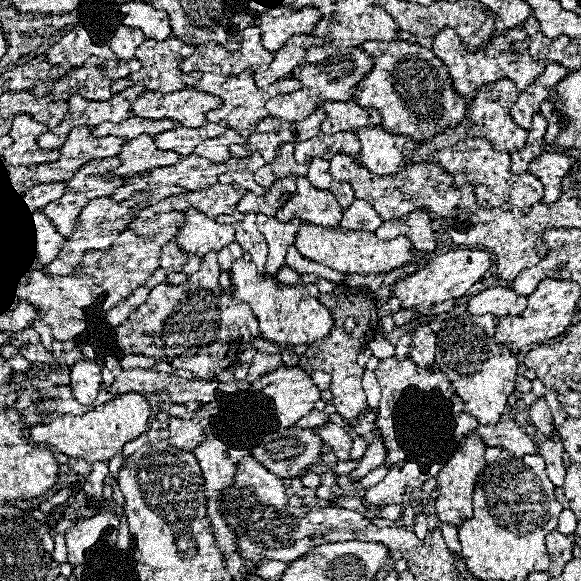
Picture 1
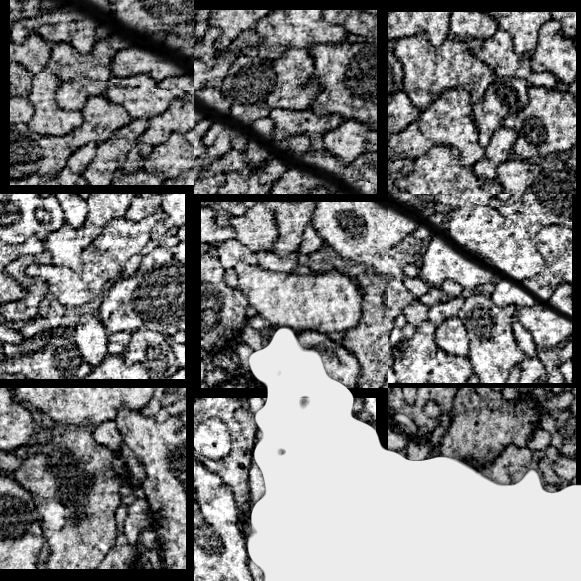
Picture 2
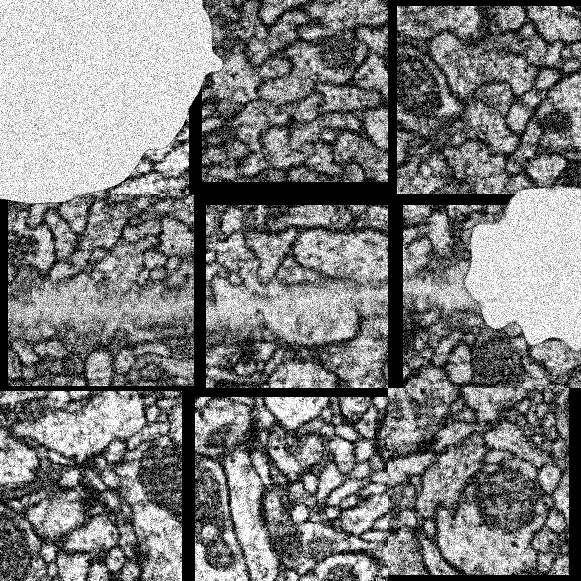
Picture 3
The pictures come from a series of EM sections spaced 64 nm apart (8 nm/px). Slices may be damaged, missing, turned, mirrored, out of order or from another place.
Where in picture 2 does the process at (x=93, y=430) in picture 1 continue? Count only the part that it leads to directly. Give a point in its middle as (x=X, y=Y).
(x=94, y=397)

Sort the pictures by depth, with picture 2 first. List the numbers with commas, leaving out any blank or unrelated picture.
2, 3, 1

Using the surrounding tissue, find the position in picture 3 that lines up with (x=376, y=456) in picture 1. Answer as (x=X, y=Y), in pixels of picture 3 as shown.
(x=373, y=470)

